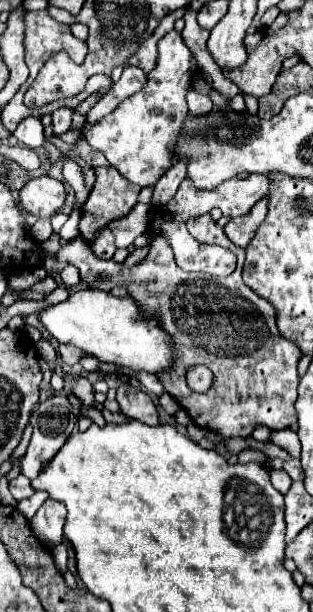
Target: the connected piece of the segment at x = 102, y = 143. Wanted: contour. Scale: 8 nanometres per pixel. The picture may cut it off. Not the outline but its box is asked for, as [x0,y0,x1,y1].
[86,30,192,186]

